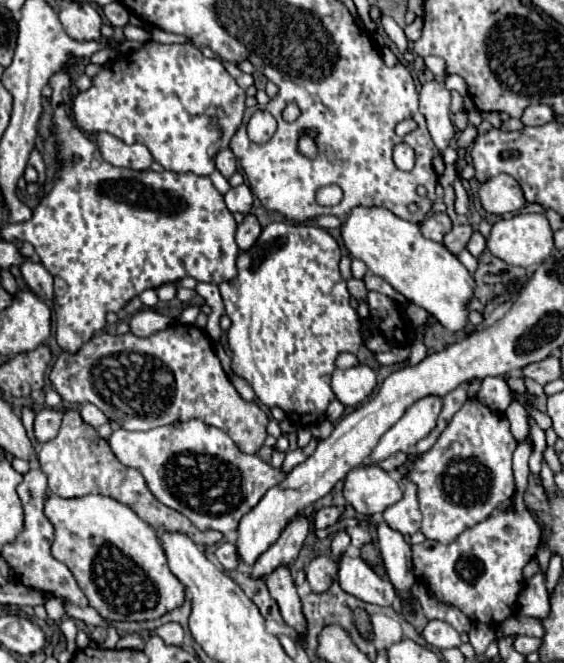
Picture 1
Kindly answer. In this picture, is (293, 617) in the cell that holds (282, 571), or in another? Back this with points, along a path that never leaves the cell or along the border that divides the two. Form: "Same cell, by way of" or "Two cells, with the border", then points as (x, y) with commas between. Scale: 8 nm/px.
Same cell, by way of (287, 597), (290, 618)

